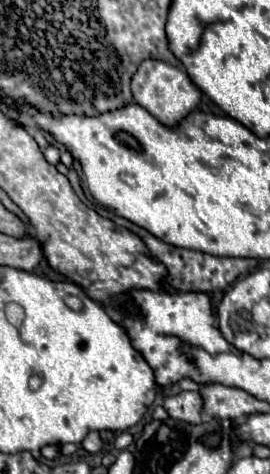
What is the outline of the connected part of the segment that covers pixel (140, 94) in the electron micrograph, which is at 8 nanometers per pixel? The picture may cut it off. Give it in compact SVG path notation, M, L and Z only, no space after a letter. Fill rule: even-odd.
M152 58L144 60L138 66L138 70L134 72L130 88L132 88L132 96L134 96L136 104L144 106L164 126L166 124L176 126L176 122L180 122L180 118L184 118L184 114L192 112L194 106L200 102L200 90L192 84L188 74L182 68L176 68L162 60L152 60Z

